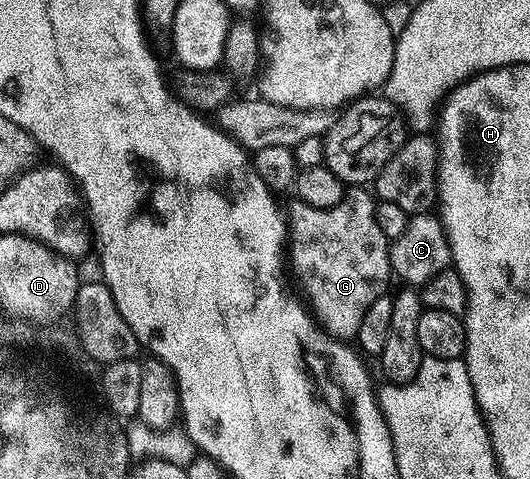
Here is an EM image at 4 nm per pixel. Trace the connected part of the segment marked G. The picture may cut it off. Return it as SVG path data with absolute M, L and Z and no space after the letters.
M347 187L345 194L336 206L317 208L308 206L303 200L291 199L288 208L288 272L298 279L298 288L306 295L305 303L310 303L309 311L313 319L322 323L321 331L336 341L350 342L357 337L360 322L368 314L368 306L376 298L387 295L392 273L390 270L390 245L380 222L374 217L375 197L365 187Z

